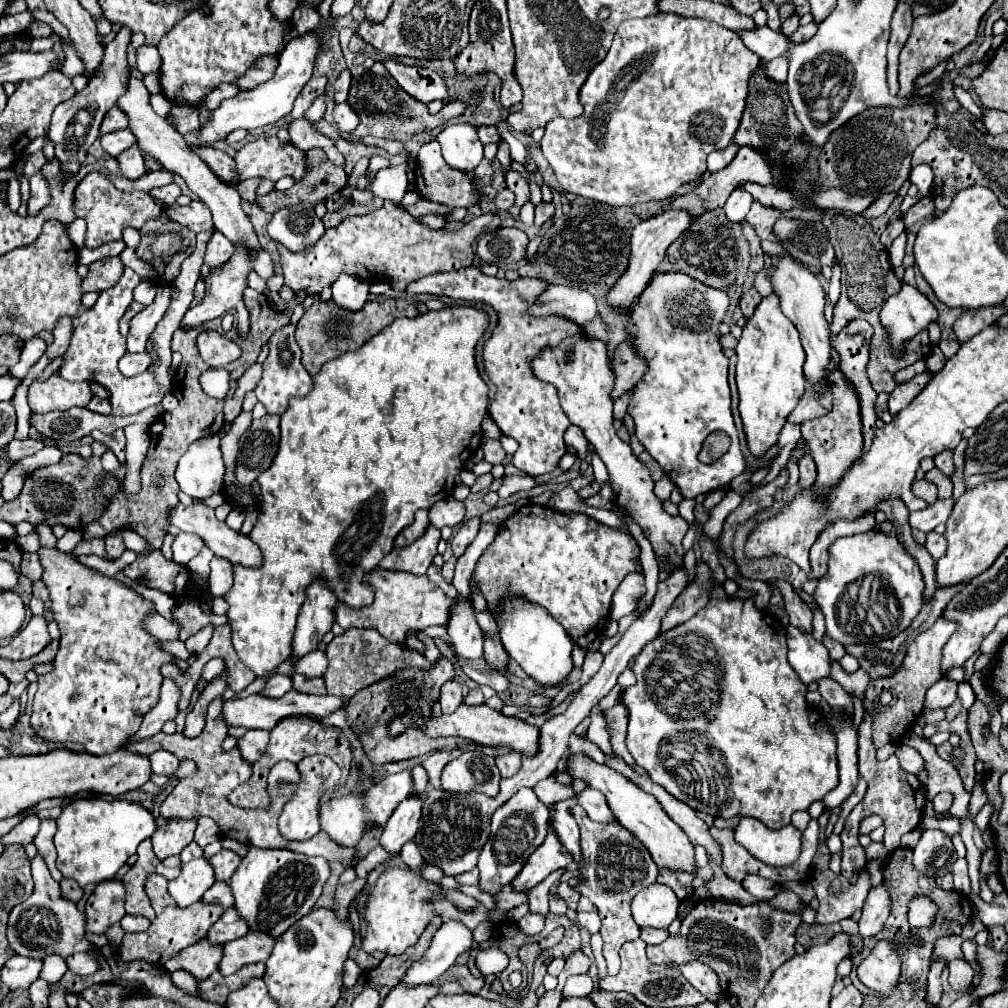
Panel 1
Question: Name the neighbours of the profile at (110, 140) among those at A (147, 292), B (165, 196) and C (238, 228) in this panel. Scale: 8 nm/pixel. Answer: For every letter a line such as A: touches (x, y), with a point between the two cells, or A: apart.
A: apart
B: apart
C: touches (133, 135)

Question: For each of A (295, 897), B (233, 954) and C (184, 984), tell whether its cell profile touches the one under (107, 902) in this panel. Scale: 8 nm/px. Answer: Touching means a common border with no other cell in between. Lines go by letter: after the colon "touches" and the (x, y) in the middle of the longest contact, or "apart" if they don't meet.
A: apart
B: apart
C: apart

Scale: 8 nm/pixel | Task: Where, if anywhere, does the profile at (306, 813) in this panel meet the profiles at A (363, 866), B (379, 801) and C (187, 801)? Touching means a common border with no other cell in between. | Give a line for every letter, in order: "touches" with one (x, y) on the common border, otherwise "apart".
A: apart
B: touches (317, 817)
C: touches (283, 807)

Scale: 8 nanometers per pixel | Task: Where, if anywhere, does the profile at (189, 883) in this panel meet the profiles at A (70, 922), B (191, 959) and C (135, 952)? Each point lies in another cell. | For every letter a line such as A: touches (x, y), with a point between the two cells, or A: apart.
A: apart
B: apart
C: touches (175, 901)

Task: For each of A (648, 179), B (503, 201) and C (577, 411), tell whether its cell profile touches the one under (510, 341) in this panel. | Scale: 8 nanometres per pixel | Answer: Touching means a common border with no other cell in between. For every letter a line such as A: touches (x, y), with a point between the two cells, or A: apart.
A: apart
B: apart
C: touches (551, 383)

